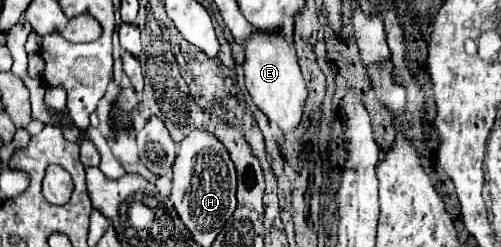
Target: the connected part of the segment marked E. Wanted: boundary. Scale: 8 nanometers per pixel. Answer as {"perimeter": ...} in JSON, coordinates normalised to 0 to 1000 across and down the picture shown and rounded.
{"perimeter":[[[507,126],[507,150],[499,150],[491,182],[491,360],[503,385],[511,433],[563,530],[583,538],[599,514],[607,417],[615,393],[615,352],[607,336],[607,312],[599,296],[599,263],[591,239],[591,215],[575,190],[563,134],[515,134]]]}

